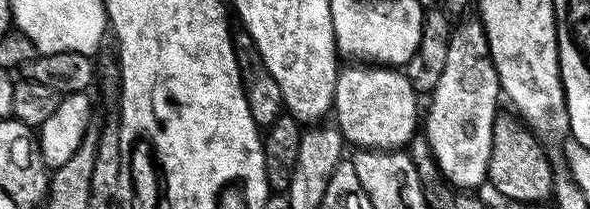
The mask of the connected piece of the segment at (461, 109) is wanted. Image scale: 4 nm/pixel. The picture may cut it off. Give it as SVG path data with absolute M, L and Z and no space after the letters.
M471 17L464 23L454 24L451 40L449 41L449 54L445 57L445 70L441 72L441 81L429 93L431 104L426 104L425 118L421 123L421 131L429 141L429 149L447 181L458 187L460 191L474 192L475 187L487 183L489 173L489 157L492 153L493 125L499 99L501 103L501 88L497 69L491 60L487 34L483 22L478 17Z

